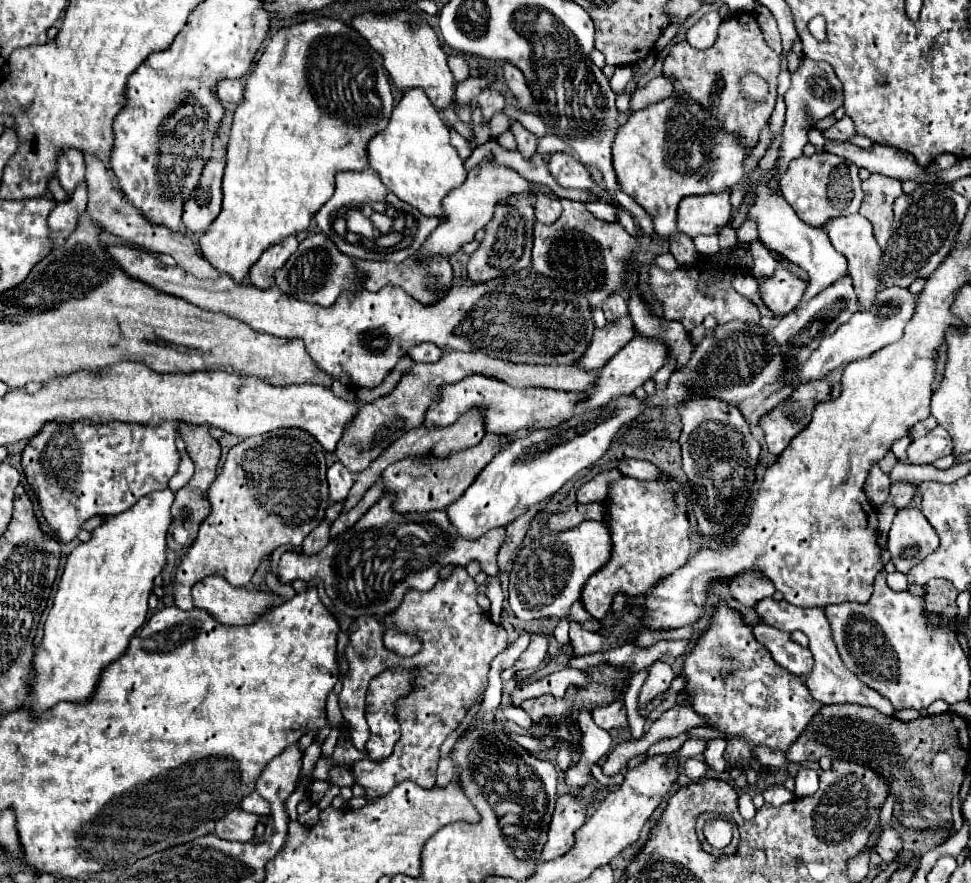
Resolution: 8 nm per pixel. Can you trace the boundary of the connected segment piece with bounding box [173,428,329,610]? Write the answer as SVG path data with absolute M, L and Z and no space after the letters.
M271 430L233 446L207 492L213 510L179 566L173 590L175 604L191 610L191 588L207 574L223 574L231 586L247 586L263 556L279 546L299 546L325 518L329 504L325 472L325 450L305 430Z

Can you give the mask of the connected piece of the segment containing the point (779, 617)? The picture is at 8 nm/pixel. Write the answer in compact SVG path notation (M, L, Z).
M763 598L763 602L759 602L755 606L757 614L761 616L763 622L767 622L769 626L775 626L779 630L801 630L807 638L809 638L809 648L811 654L815 658L815 668L811 670L811 674L807 676L805 684L811 692L811 696L821 702L821 704L861 704L861 706L871 706L877 708L881 714L885 716L895 716L895 708L891 706L891 702L887 702L887 698L879 696L875 690L871 690L869 686L865 686L855 674L851 674L845 664L839 660L839 652L831 640L831 628L829 622L825 618L823 608L797 608L785 600L775 602L773 598Z

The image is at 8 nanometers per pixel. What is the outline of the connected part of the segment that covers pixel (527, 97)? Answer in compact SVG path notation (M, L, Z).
M507 62L503 66L503 78L505 78L509 90L513 92L513 96L519 100L521 110L529 110L533 106L533 96L531 96L531 90L527 88L527 82L525 82L521 70Z

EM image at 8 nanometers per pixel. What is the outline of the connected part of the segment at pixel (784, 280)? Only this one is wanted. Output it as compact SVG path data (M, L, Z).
M777 266L775 274L761 284L765 306L781 316L789 314L793 306L799 304L803 290L805 290L805 282L801 282L797 276L787 272L783 266Z

